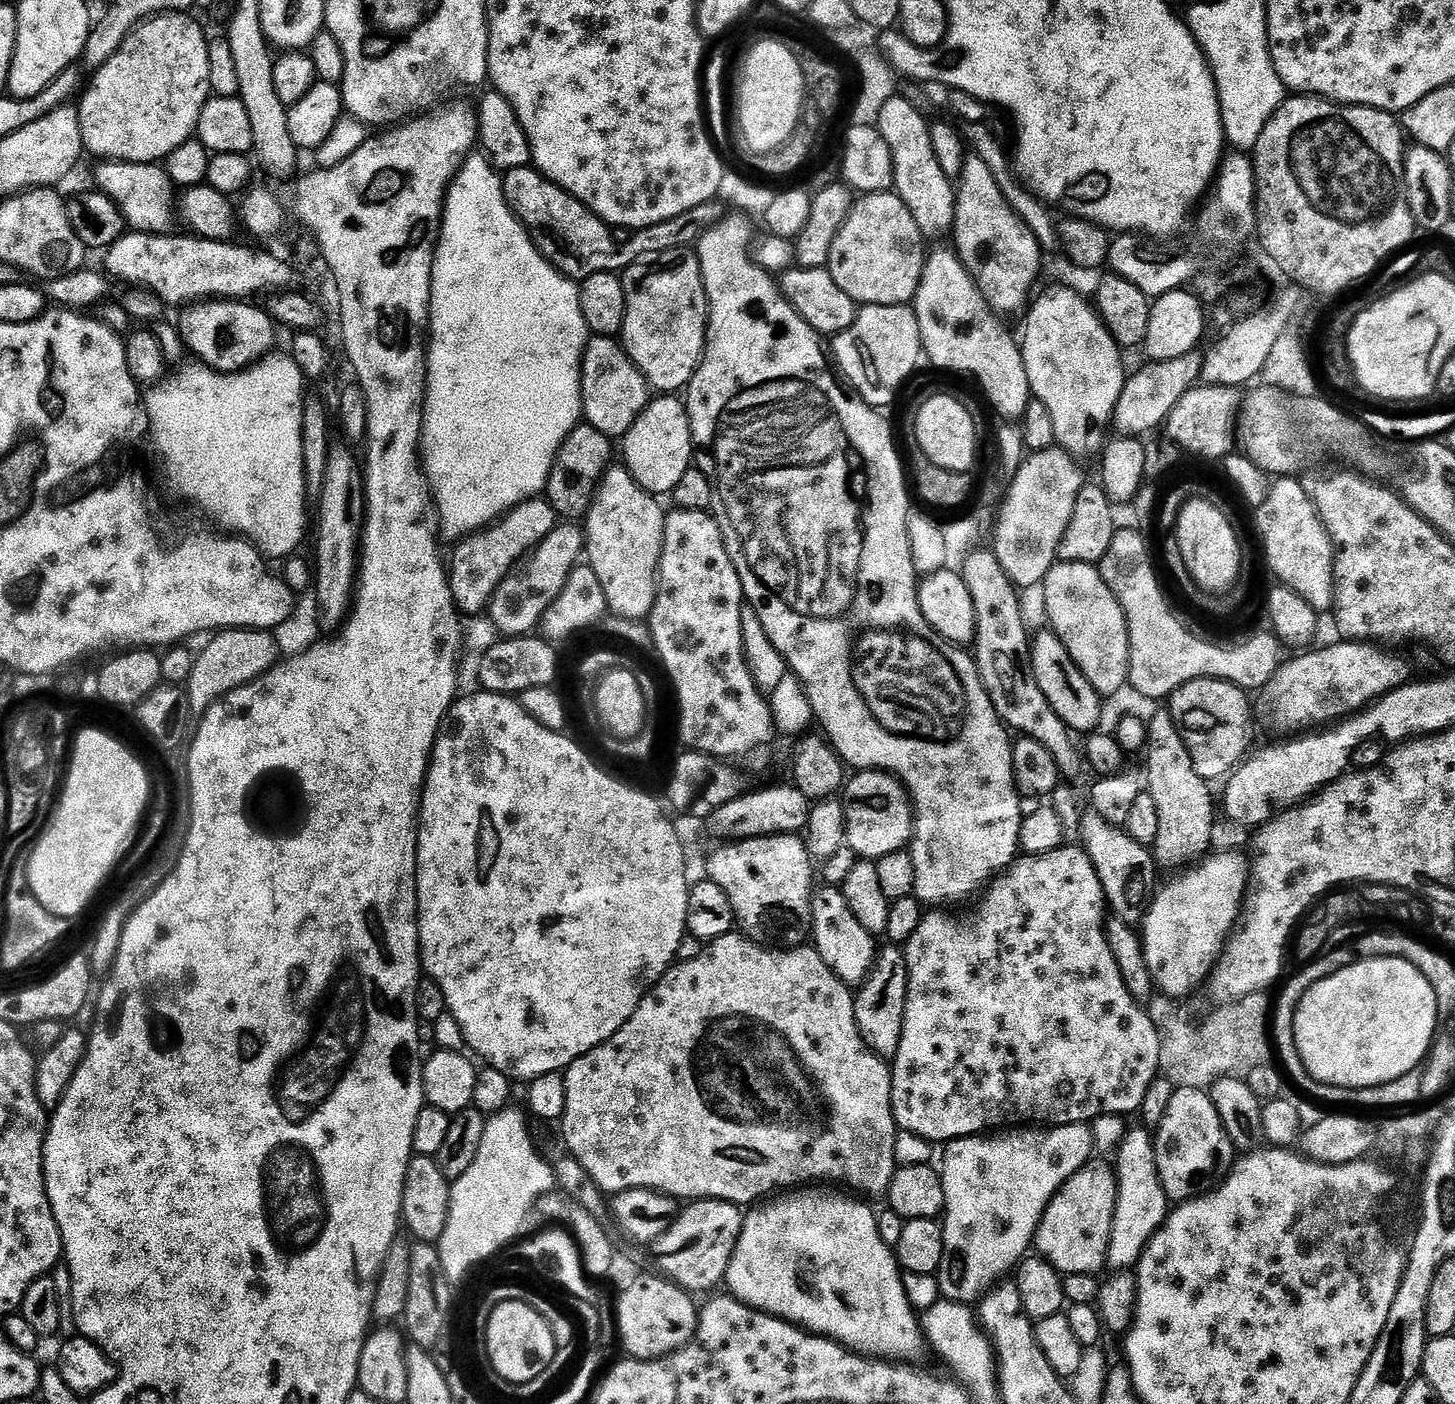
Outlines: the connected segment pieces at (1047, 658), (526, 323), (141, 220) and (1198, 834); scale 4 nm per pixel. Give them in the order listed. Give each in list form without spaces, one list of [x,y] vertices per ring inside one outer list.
[[[1051,630],[1040,632],[1037,636],[1035,633],[1031,637],[1030,647],[1034,678],[1042,689],[1042,694],[1046,694],[1046,702],[1050,702],[1050,710],[1054,710],[1054,714],[1058,714],[1058,718],[1062,718],[1062,722],[1071,728],[1073,733],[1095,733],[1101,727],[1099,724],[1102,697],[1094,690],[1094,686],[1090,686],[1086,674],[1078,670],[1074,658],[1070,658],[1066,646],[1062,646],[1058,634]]]
[[[472,154],[465,159],[464,164],[460,167],[459,172],[448,185],[448,194],[444,198],[444,214],[440,221],[440,235],[436,241],[436,256],[432,260],[432,289],[430,290],[430,306],[428,307],[428,332],[430,335],[426,340],[426,351],[428,354],[428,390],[424,393],[424,434],[422,437],[422,463],[424,471],[428,477],[428,483],[432,485],[432,495],[436,502],[436,510],[440,514],[440,522],[442,532],[445,537],[456,536],[455,538],[463,538],[473,532],[478,532],[482,528],[487,528],[489,524],[496,523],[505,512],[512,511],[526,500],[539,497],[541,493],[547,489],[548,475],[552,469],[554,458],[558,454],[558,450],[562,446],[562,442],[570,434],[570,430],[574,430],[577,424],[582,420],[582,405],[580,402],[580,367],[584,361],[584,347],[588,345],[590,333],[586,326],[586,318],[582,318],[582,306],[580,305],[580,289],[577,281],[570,280],[563,276],[547,260],[546,257],[537,248],[536,243],[532,241],[528,235],[527,228],[520,223],[516,213],[513,212],[511,206],[508,205],[508,198],[504,193],[504,176],[494,167],[492,161],[487,155]]]
[[[119,160],[100,162],[96,168],[95,187],[110,197],[120,208],[125,225],[134,232],[164,234],[174,224],[174,205],[178,199],[177,189],[159,163],[125,164]]]
[[[1167,707],[1160,708],[1152,717],[1147,717],[1146,723],[1148,726],[1148,742],[1146,745],[1146,753],[1148,752],[1148,764],[1146,763],[1146,771],[1148,774],[1148,793],[1154,798],[1154,802],[1158,802],[1158,838],[1154,845],[1154,855],[1156,857],[1157,865],[1161,869],[1176,868],[1172,870],[1181,869],[1183,866],[1189,865],[1191,862],[1197,861],[1203,857],[1205,853],[1213,847],[1212,844],[1212,827],[1216,824],[1216,812],[1218,816],[1218,808],[1212,805],[1212,788],[1213,785],[1202,778],[1202,774],[1198,774],[1198,770],[1194,770],[1194,758],[1190,758],[1190,750],[1186,746],[1186,742],[1180,733],[1180,727],[1176,724],[1176,717]]]

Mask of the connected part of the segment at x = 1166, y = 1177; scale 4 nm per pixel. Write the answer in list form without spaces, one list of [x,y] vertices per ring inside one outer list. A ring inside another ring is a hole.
[[[1177,1087],[1174,1098],[1170,1098],[1170,1106],[1166,1106],[1166,1114],[1162,1118],[1162,1122],[1155,1129],[1154,1139],[1158,1174],[1169,1201],[1194,1200],[1196,1197],[1204,1195],[1205,1192],[1212,1191],[1234,1167],[1232,1140],[1226,1134],[1224,1123],[1214,1106],[1211,1095],[1203,1088]]]

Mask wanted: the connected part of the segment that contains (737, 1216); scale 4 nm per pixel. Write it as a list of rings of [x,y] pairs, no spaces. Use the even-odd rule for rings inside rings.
[[[697,1200],[685,1208],[688,1209],[685,1212],[683,1209],[650,1245],[652,1264],[656,1267],[653,1269],[689,1294],[711,1293],[711,1288],[727,1277],[740,1231],[744,1228],[744,1216],[737,1205],[726,1200]]]

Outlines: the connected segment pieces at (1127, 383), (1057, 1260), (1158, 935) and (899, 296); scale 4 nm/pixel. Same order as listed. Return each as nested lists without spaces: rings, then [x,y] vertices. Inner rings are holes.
[[[1170,358],[1169,360],[1157,360],[1148,362],[1145,368],[1140,368],[1136,373],[1129,375],[1124,381],[1124,389],[1116,403],[1116,415],[1114,417],[1115,427],[1120,427],[1119,431],[1126,436],[1143,437],[1143,432],[1152,432],[1156,427],[1163,425],[1168,415],[1178,406],[1178,402],[1189,390],[1190,381],[1184,368],[1184,360],[1180,358]]]
[[[1085,1166],[1080,1169],[1080,1171],[1075,1172],[1073,1176],[1068,1179],[1068,1181],[1061,1186],[1061,1188],[1054,1194],[1054,1198],[1046,1206],[1044,1211],[1044,1216],[1040,1220],[1040,1225],[1036,1231],[1036,1239],[1034,1241],[1034,1248],[1043,1259],[1047,1260],[1048,1263],[1053,1264],[1056,1267],[1057,1272],[1063,1274],[1064,1276],[1069,1276],[1070,1274],[1086,1274],[1087,1276],[1099,1273],[1099,1268],[1102,1269],[1107,1265],[1108,1262],[1108,1247],[1111,1242],[1111,1228],[1112,1219],[1115,1216],[1116,1208],[1116,1198],[1117,1198],[1117,1177],[1114,1175],[1113,1169],[1108,1168],[1092,1168],[1093,1166]]]
[[[1215,852],[1205,855],[1202,862],[1195,866],[1185,867],[1179,874],[1173,875],[1176,877],[1165,888],[1163,885],[1157,891],[1148,915],[1142,921],[1144,957],[1153,985],[1159,991],[1161,988],[1168,996],[1188,996],[1211,972],[1213,975],[1233,935],[1232,927],[1240,916],[1240,903],[1244,900],[1243,888],[1247,886],[1248,880],[1250,884],[1250,860],[1236,852]]]
[[[891,191],[864,194],[853,203],[852,213],[848,215],[838,238],[834,238],[827,269],[832,273],[834,282],[838,282],[838,286],[842,286],[842,290],[846,290],[846,294],[850,294],[850,298],[855,300],[857,305],[907,305],[915,301],[920,279],[924,277],[924,243],[924,233],[920,231],[918,222],[914,222],[910,210],[900,201],[899,196]]]

